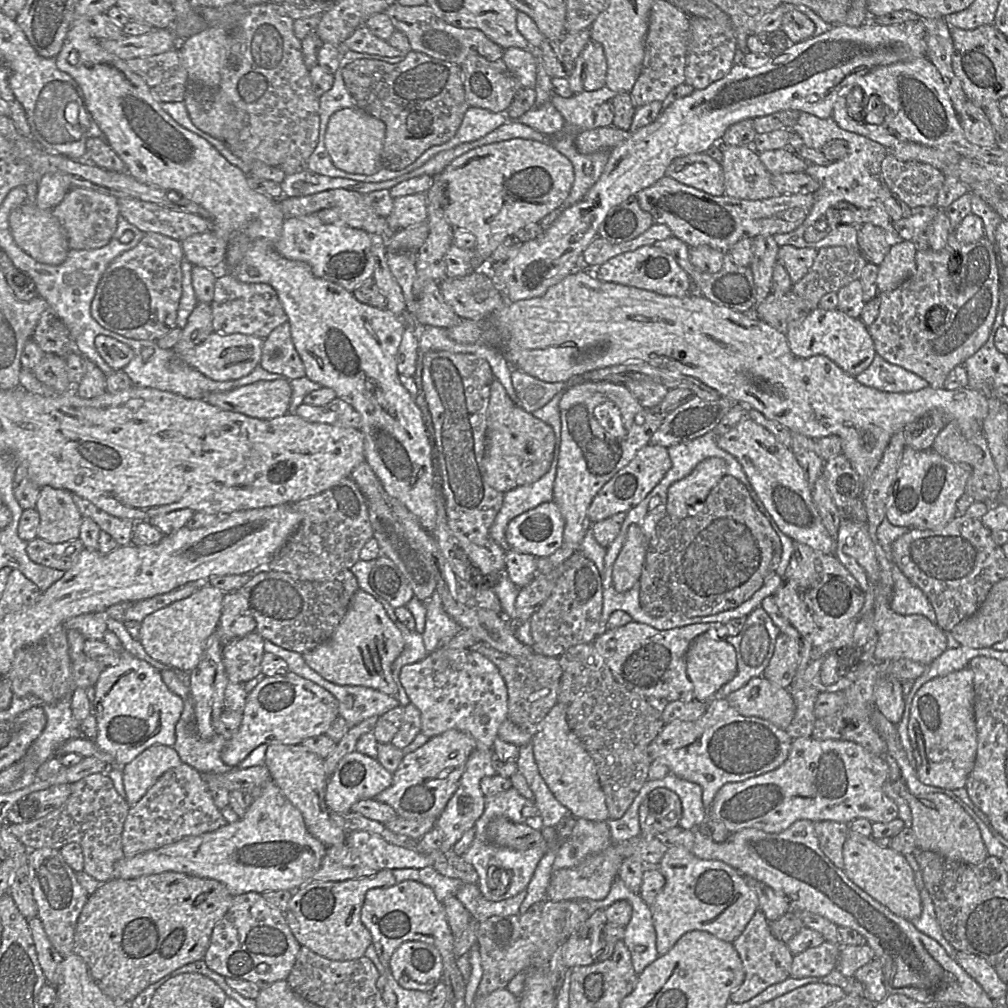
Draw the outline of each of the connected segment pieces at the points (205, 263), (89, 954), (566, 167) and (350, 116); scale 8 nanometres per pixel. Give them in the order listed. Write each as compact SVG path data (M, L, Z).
M205 233L190 236L181 241L184 258L193 266L201 266L209 269L223 267L228 242L215 233Z
M179 872L133 879L112 878L89 895L77 920L73 952L85 961L90 975L104 994L130 1005L151 984L186 964L203 960L213 928L231 907L233 897L217 880Z
M514 138L472 149L471 151L454 159L444 169L444 171L442 171L436 177L438 177L438 182L441 186L440 206L443 210L445 218L454 229L468 231L476 237L476 246L474 251L475 253L480 254L483 267L486 267L491 254L503 240L509 236L515 235L516 232L529 224L539 223L543 217L545 217L563 203L563 201L569 195L574 180L574 173L573 166L569 159L557 151L550 141L545 140L544 142L538 142L536 140Z
M344 108L329 119L325 133L325 147L334 166L352 174L372 175L381 170L381 152L386 125L380 119L359 108Z

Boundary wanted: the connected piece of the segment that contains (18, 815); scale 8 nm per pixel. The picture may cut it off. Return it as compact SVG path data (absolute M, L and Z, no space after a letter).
M72 783L59 784L24 796L7 813L7 822L29 823L46 816L68 799L71 788Z

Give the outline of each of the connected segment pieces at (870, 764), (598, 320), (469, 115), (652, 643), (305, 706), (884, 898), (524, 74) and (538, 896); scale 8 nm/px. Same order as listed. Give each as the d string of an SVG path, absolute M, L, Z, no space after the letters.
M812 737L793 739L787 759L778 768L762 775L749 778L741 782L730 782L725 784L716 794L708 810L708 818L722 824L726 830L733 834L747 828L762 830L766 833L780 833L790 827L798 820L808 820L815 823L823 821L840 822L850 824L857 818L865 818L872 823L889 823L898 817L898 807L884 792L884 784L888 778L888 765L883 756L870 753L861 745L844 740L815 740Z
M585 269L575 270L574 272L570 273L564 279L562 279L560 282L558 282L557 284L550 287L546 291L546 293L544 295L540 296L540 297L524 299L524 300L518 300L518 301L514 301L514 302L508 301L502 308L496 310L486 321L474 321L474 320L471 320L471 319L461 319L461 321L458 324L456 324L455 326L452 326L450 328L446 328L446 330L447 330L448 336L452 340L454 340L456 342L459 342L459 343L467 343L468 344L468 343L476 343L476 342L479 342L479 341L483 341L483 342L486 342L490 345L493 345L494 347L496 347L503 354L503 356L505 357L505 359L507 360L507 362L509 363L509 365L511 366L511 368L513 370L522 371L524 373L527 373L527 374L529 374L529 375L531 375L535 378L538 378L542 381L545 381L545 382L563 382L564 383L564 382L571 381L573 378L579 377L579 376L581 376L585 373L588 373L589 371L594 370L594 369L607 368L607 367L621 365L621 364L625 364L625 363L629 363L629 362L644 362L644 363L648 363L648 364L653 365L653 366L658 367L658 368L666 369L666 370L669 370L669 371L672 371L672 372L679 372L683 375L694 377L697 380L699 380L701 383L703 383L706 386L708 386L708 387L714 389L715 391L717 391L721 395L721 397L732 400L735 403L742 404L745 407L751 407L751 408L754 408L754 409L758 410L766 418L768 418L770 420L774 420L774 421L782 424L790 432L796 432L796 433L802 434L804 436L807 436L807 437L815 439L815 440L819 439L819 438L822 438L822 437L825 437L825 436L830 436L830 435L838 436L841 439L842 454L849 460L852 467L855 469L855 471L857 472L858 476L861 479L861 490L862 490L862 483L864 483L871 476L873 471L878 466L878 464L879 464L879 462L880 462L880 460L883 456L883 453L884 453L885 449L887 448L892 436L895 433L897 433L899 431L902 431L908 424L918 420L919 418L923 417L924 415L926 415L928 412L930 412L932 410L943 411L946 414L947 419L950 420L950 421L955 422L957 424L957 426L959 427L959 429L961 430L961 432L966 437L974 437L975 435L982 432L982 422L985 419L985 417L987 416L988 411L989 411L988 397L983 392L981 392L979 390L971 390L971 389L968 389L968 388L958 388L958 389L954 389L954 390L947 390L945 388L935 389L935 388L932 388L932 387L928 386L926 388L922 388L922 389L920 389L918 391L914 391L914 392L893 393L893 392L884 392L884 391L880 391L880 390L872 388L872 387L865 386L865 385L861 384L860 382L858 382L854 377L852 377L852 376L848 375L847 373L845 373L836 363L834 363L832 360L830 360L829 358L827 358L825 356L815 355L815 356L811 356L811 357L808 357L808 358L800 358L800 357L795 356L789 348L789 344L788 344L786 336L784 334L780 333L779 331L777 331L776 329L774 329L773 327L771 327L769 324L765 323L764 321L759 320L753 314L738 312L738 311L732 310L730 308L727 308L725 306L715 304L715 303L708 300L707 298L705 298L704 296L702 296L699 293L689 293L689 294L687 294L683 297L664 296L664 295L656 294L654 292L644 290L644 289L640 289L640 288L635 288L635 287L631 287L631 286L627 286L627 285L623 285L623 284L619 284L619 283L614 283L614 282L601 281L601 280L598 280L594 276L594 274L591 270L589 271L589 270L585 270Z
M469 107L458 131L452 139L442 144L441 150L449 150L460 144L478 140L508 121L511 120L505 113Z
M631 622L613 629L607 629L602 635L598 635L594 641L597 650L605 658L607 665L615 679L626 689L634 692L644 699L656 698L670 702L690 702L694 700L694 688L686 671L686 653L690 644L702 634L714 635L715 625L720 623L690 624L669 630L658 630L644 623Z
M289 671L263 677L248 693L242 719L221 752L225 764L237 767L256 747L272 743L300 745L304 740L323 735L339 716L339 702L319 685Z
M849 831L843 845L843 870L847 877L896 916L913 920L922 911L913 872L905 856L890 847L881 847L872 837Z
M511 47L506 49L502 59L518 81L520 88L534 88L537 79L538 60L531 50Z
M549 850L541 858L529 884L526 887L526 897L520 905L519 914L524 914L535 903L546 897L546 890L552 874L552 865L556 858L556 850Z

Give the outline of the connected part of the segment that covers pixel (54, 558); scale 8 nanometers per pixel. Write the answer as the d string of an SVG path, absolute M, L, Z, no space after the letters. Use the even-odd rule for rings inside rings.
M36 537L27 542L26 553L29 559L36 564L67 571L76 563L85 548L79 539L51 544Z

